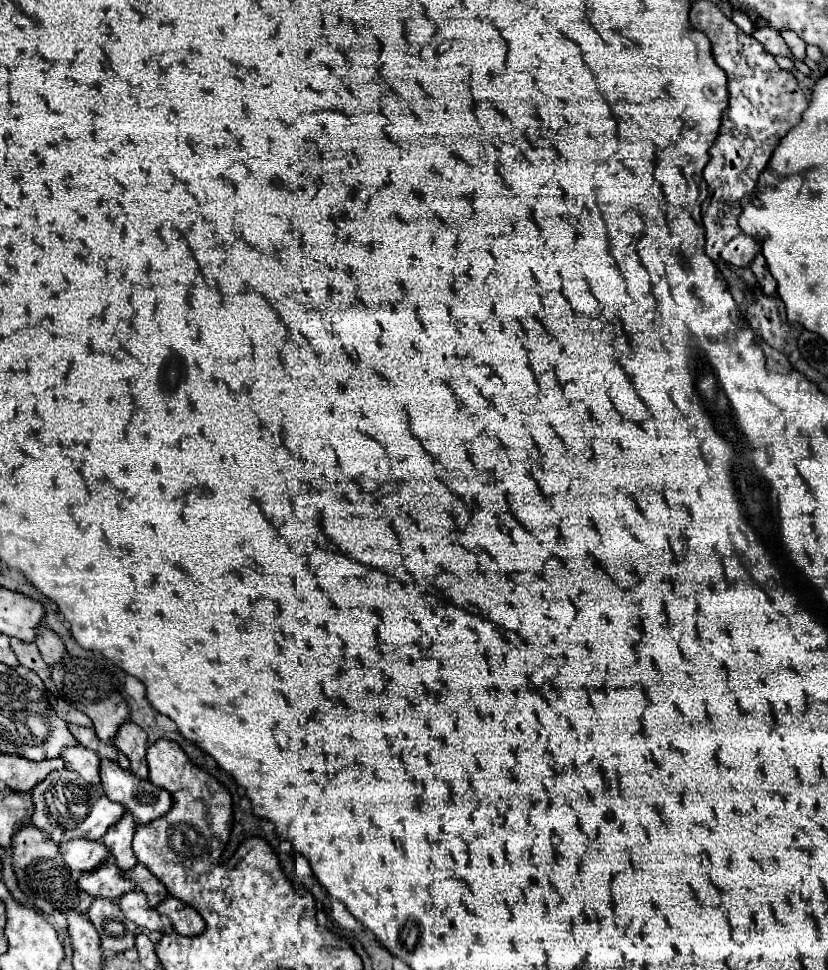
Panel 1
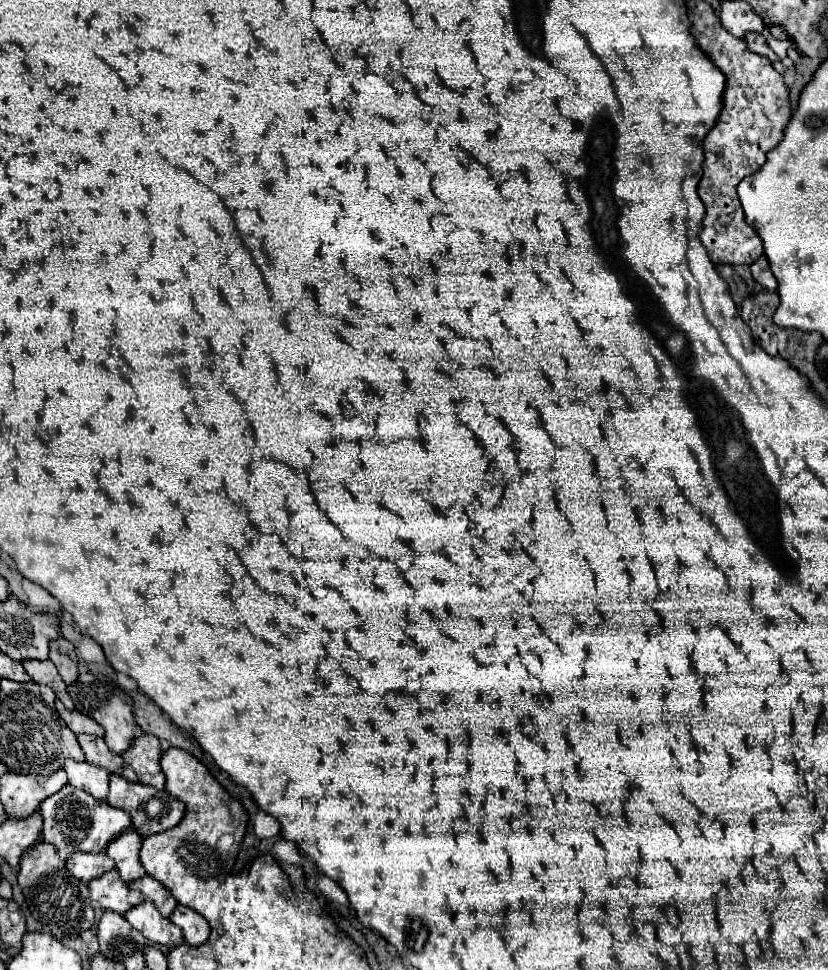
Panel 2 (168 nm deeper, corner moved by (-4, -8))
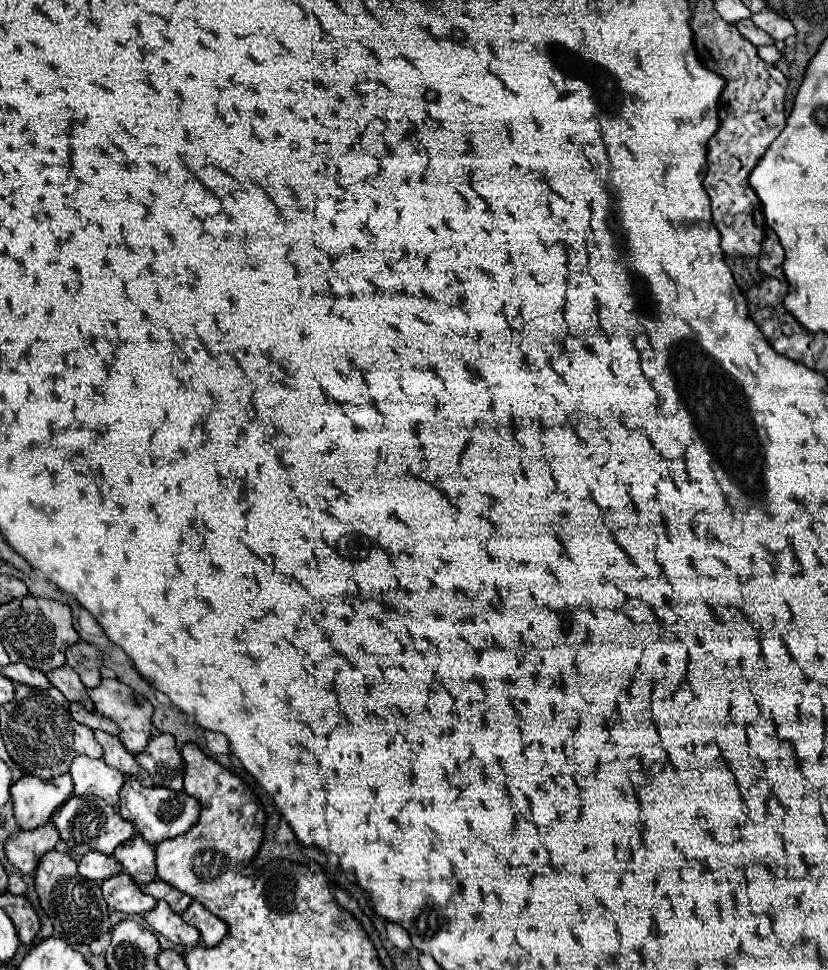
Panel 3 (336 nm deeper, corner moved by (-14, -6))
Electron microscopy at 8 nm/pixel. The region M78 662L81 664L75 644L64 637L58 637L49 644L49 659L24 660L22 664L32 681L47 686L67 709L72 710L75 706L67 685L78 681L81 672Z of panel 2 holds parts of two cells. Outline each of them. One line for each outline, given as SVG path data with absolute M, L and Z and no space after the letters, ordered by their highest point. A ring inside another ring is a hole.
M58 637L49 644L49 659L58 669L66 685L77 683L81 672L81 668L78 669L78 662L81 664L81 660L75 644L64 637Z
M24 660L22 662L27 674L32 678L36 684L47 686L56 695L56 698L63 702L63 705L69 709L75 709L74 702L70 693L68 693L67 685L60 677L60 673L54 663L47 660Z

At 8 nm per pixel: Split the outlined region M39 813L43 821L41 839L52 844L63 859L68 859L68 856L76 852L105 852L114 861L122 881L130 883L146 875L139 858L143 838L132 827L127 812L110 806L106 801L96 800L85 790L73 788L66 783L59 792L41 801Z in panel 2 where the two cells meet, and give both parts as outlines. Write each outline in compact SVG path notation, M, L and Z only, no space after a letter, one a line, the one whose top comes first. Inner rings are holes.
M67 783L59 792L41 801L39 813L43 821L41 839L52 844L63 859L68 859L68 856L76 852L105 852L112 840L132 827L127 812L110 806L106 801L96 800L85 790L73 788Z
M134 827L124 830L106 847L105 854L115 863L115 869L126 883L138 880L146 875L146 870L140 863L139 853L143 838Z

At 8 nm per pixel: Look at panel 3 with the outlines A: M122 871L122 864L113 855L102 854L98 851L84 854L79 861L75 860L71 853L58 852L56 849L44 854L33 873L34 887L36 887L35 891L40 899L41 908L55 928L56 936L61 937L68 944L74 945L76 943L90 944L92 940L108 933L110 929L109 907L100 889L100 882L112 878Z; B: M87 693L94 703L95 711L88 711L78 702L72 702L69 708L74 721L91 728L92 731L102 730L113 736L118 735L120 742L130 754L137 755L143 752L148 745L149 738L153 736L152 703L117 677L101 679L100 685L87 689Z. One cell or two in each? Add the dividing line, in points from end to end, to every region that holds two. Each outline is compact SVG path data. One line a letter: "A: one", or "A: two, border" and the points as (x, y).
A: two, border (78, 861), (77, 871), (83, 877), (99, 882)
B: two, border (94, 711), (108, 716), (119, 727), (119, 732), (116, 734)

